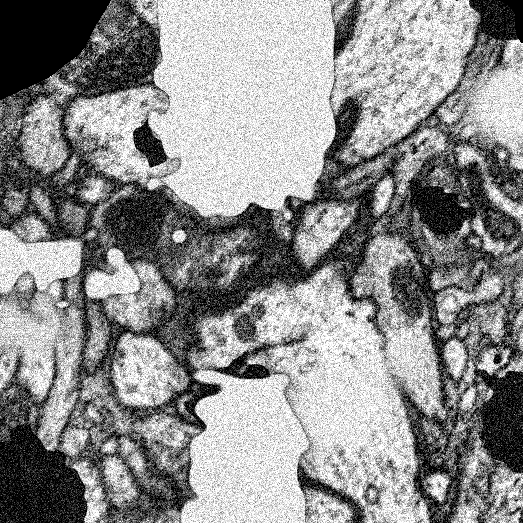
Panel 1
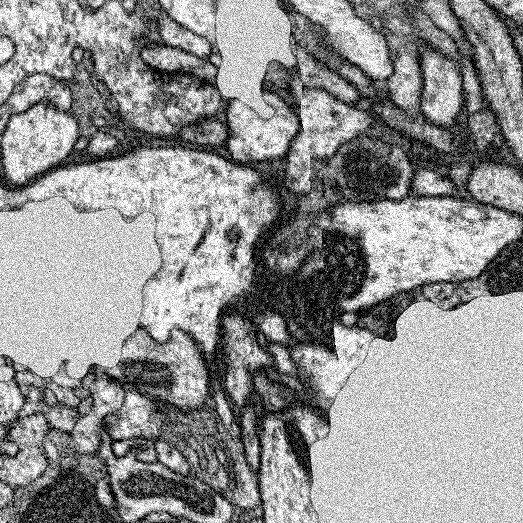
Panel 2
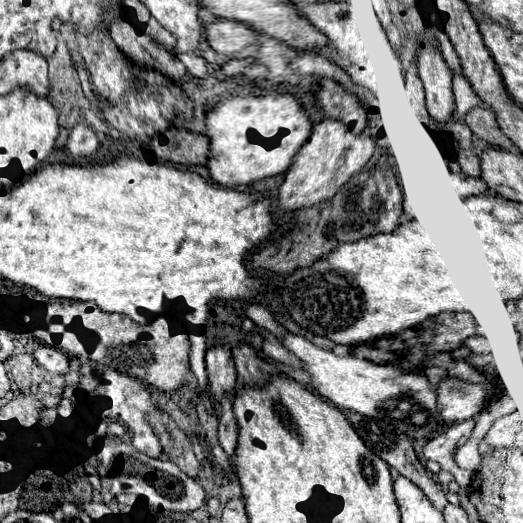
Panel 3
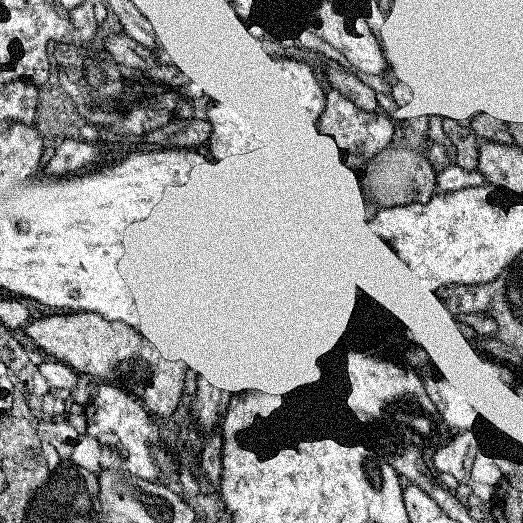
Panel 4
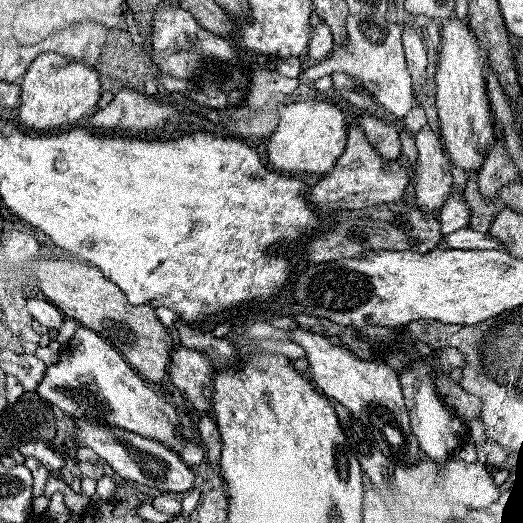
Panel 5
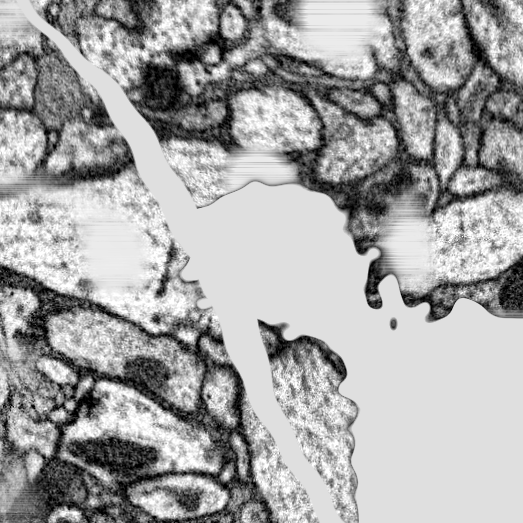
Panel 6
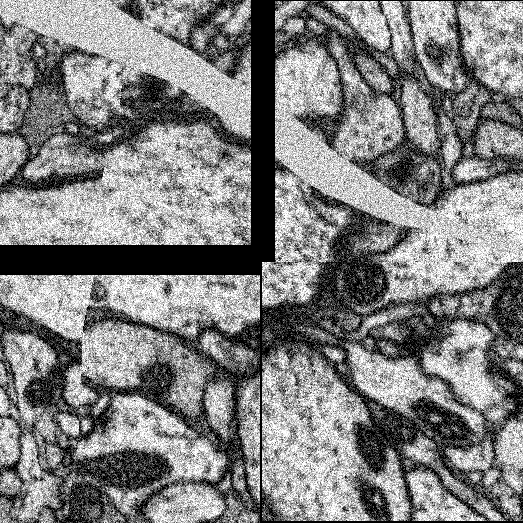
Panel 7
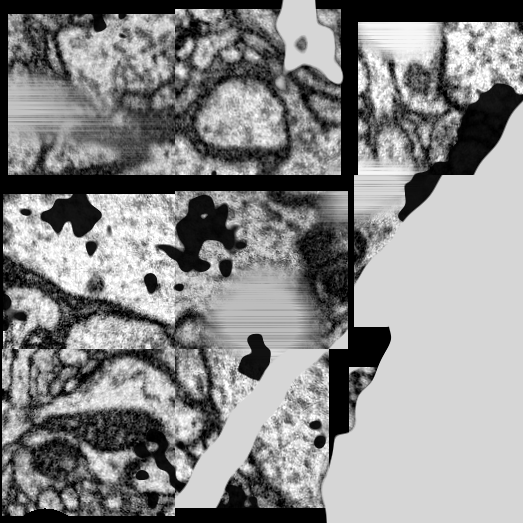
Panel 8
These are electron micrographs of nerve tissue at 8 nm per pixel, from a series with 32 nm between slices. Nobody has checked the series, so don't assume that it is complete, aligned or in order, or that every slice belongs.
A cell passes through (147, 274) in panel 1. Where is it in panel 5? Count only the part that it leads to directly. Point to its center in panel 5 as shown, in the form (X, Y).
(359, 182)

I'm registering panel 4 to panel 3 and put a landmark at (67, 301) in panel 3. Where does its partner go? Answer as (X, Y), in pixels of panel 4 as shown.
(67, 310)

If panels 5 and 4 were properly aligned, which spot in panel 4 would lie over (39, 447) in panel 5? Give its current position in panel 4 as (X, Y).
(80, 517)

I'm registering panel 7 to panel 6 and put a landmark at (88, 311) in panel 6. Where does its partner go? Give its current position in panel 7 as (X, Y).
(102, 321)

